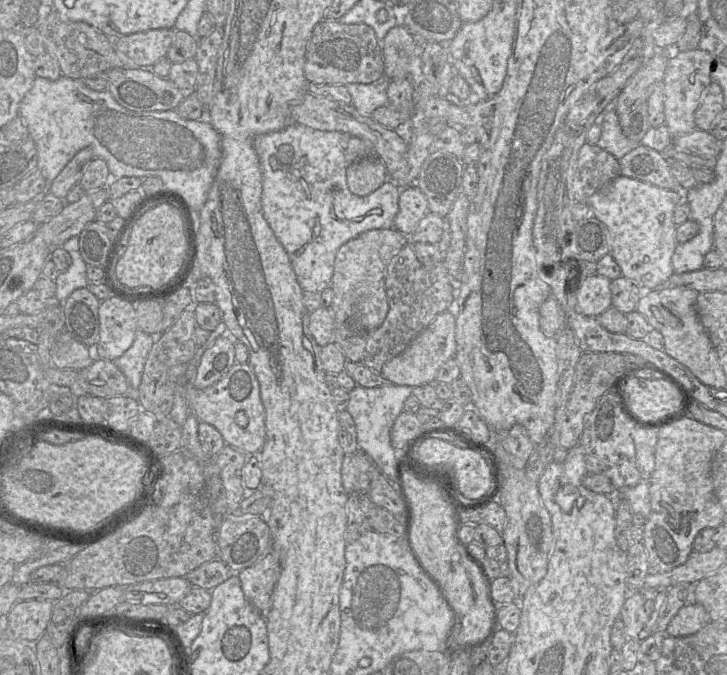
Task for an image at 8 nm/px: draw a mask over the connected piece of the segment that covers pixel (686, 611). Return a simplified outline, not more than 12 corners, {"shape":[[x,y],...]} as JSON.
{"shape":[[687,603],[670,620],[666,633],[690,636],[709,622],[701,604]]}

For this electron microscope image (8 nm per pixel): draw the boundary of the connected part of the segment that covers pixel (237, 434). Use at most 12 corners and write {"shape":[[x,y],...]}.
{"shape":[[236,362],[205,389],[189,411],[226,445],[257,455],[266,440],[258,379]]}

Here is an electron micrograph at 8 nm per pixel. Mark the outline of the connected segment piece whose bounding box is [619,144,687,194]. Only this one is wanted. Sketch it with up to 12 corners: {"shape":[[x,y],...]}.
{"shape":[[637,145],[619,159],[621,175],[684,194],[660,152]]}

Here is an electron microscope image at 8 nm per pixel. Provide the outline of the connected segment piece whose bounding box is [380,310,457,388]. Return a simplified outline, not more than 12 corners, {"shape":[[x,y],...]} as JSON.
{"shape":[[444,311],[380,374],[395,385],[436,383],[456,355]]}

